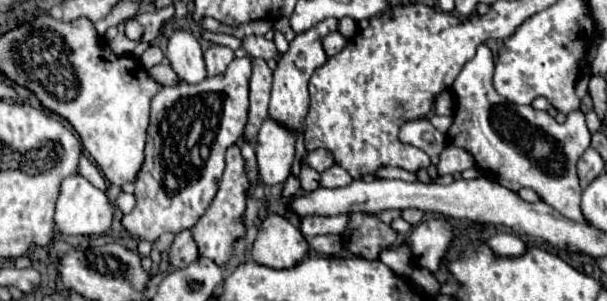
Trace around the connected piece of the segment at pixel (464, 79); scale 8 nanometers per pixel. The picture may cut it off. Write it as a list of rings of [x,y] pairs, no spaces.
[[[481,44],[477,48],[477,54],[463,66],[461,74],[455,78],[451,88],[457,96],[459,108],[455,112],[453,126],[447,132],[451,144],[469,150],[477,160],[475,164],[485,174],[499,176],[495,180],[501,182],[501,186],[509,186],[509,190],[533,188],[543,198],[543,202],[553,206],[559,214],[565,214],[565,218],[573,222],[587,222],[579,208],[581,186],[577,178],[577,160],[589,148],[589,130],[585,124],[585,114],[581,110],[573,110],[569,112],[566,122],[559,124],[547,112],[535,110],[533,106],[517,106],[507,98],[503,98],[501,94],[497,94],[497,90],[493,88],[493,70],[495,70],[493,54],[485,44]]]

